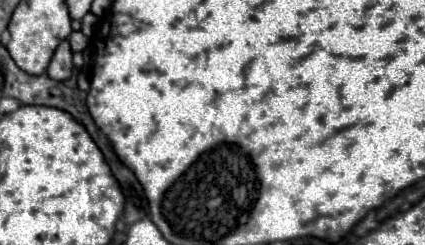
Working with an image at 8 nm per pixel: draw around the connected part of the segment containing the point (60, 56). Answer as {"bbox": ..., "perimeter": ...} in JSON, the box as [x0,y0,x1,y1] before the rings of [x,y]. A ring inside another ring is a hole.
{"bbox":[47,41,73,81],"perimeter":[[[61,41],[57,51],[53,53],[53,59],[49,63],[47,75],[53,81],[67,81],[71,77],[73,71],[73,63],[71,63],[71,49],[69,49],[69,41]]]}

